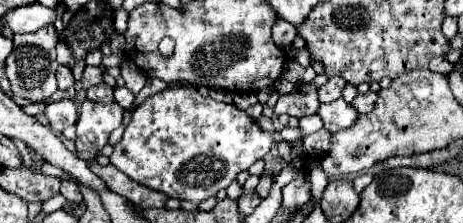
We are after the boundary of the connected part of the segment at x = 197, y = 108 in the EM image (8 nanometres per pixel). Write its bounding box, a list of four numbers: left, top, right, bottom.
[110,87,272,203]

